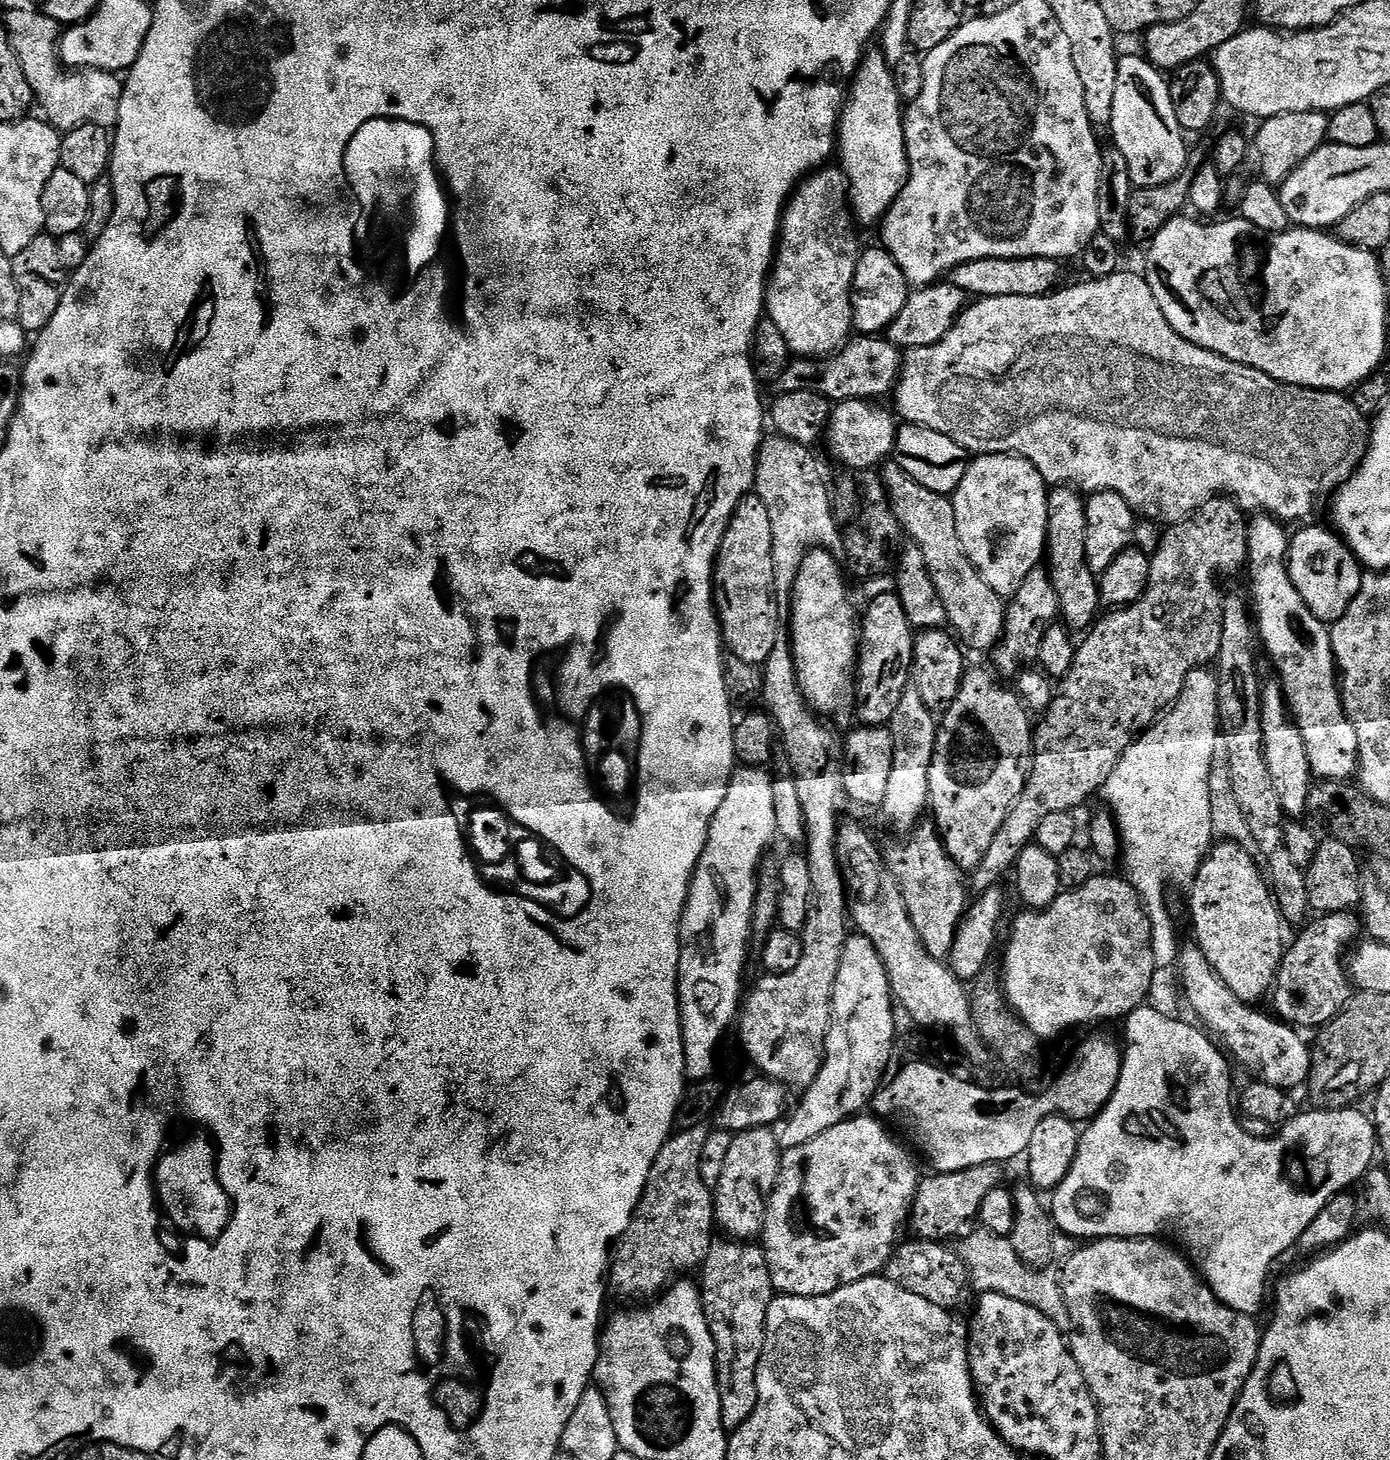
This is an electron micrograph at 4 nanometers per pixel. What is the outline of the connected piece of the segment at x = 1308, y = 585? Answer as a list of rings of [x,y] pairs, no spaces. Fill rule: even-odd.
[[[1304,528],[1297,536],[1295,533],[1288,546],[1288,569],[1298,594],[1302,594],[1302,602],[1306,602],[1313,614],[1329,626],[1346,614],[1350,602],[1354,602],[1360,589],[1362,565],[1332,530]]]

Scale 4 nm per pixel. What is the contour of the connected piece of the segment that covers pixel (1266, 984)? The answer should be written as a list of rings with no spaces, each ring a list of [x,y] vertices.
[[[1220,842],[1209,852],[1202,862],[1196,879],[1190,885],[1192,897],[1188,900],[1188,908],[1192,911],[1192,928],[1196,931],[1195,943],[1199,945],[1206,961],[1209,962],[1218,978],[1238,994],[1240,1000],[1255,1005],[1271,993],[1280,962],[1284,959],[1286,939],[1280,929],[1282,917],[1276,901],[1272,898],[1272,889],[1262,871],[1261,865],[1256,864],[1233,842]]]

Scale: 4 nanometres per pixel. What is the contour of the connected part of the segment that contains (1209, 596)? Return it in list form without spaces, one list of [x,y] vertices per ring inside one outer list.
[[[1216,497],[1207,500],[1198,510],[1194,511],[1185,520],[1177,524],[1169,525],[1157,546],[1155,552],[1151,553],[1150,578],[1147,582],[1147,588],[1143,594],[1136,600],[1135,604],[1129,604],[1127,608],[1118,608],[1101,615],[1083,637],[1084,641],[1079,641],[1076,649],[1076,657],[1070,666],[1070,670],[1055,685],[1054,695],[1049,706],[1039,717],[1038,723],[1034,728],[1034,739],[1032,742],[1032,766],[1028,774],[1026,786],[1023,787],[1022,794],[1012,804],[1002,826],[995,832],[994,841],[990,844],[990,849],[986,852],[986,857],[971,875],[970,888],[975,891],[975,895],[981,895],[988,888],[999,885],[1003,879],[1002,876],[1015,867],[1017,859],[1021,856],[1022,850],[1027,848],[1035,839],[1038,825],[1047,817],[1047,815],[1058,814],[1062,812],[1075,811],[1076,807],[1088,801],[1095,793],[1096,795],[1103,789],[1106,778],[1110,776],[1118,766],[1122,754],[1131,746],[1133,740],[1141,734],[1147,733],[1152,725],[1165,715],[1181,699],[1185,691],[1184,683],[1188,680],[1188,675],[1195,668],[1200,668],[1203,664],[1210,665],[1217,659],[1219,647],[1222,643],[1222,606],[1224,605],[1224,596],[1218,590],[1218,576],[1232,576],[1245,569],[1249,552],[1248,526],[1250,520],[1242,511],[1240,505],[1231,497]]]

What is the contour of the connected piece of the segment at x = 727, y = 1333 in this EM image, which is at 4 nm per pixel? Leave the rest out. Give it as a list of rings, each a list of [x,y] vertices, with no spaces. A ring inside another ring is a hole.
[[[724,1240],[713,1243],[712,1249],[706,1254],[702,1265],[704,1284],[702,1295],[704,1298],[704,1313],[706,1322],[710,1326],[710,1334],[714,1338],[716,1347],[716,1385],[718,1398],[722,1406],[722,1422],[725,1429],[735,1430],[754,1414],[758,1406],[758,1382],[756,1371],[764,1345],[764,1331],[766,1330],[766,1314],[770,1302],[774,1299],[774,1289],[768,1263],[764,1257],[764,1249],[759,1243],[739,1244],[736,1240]]]

